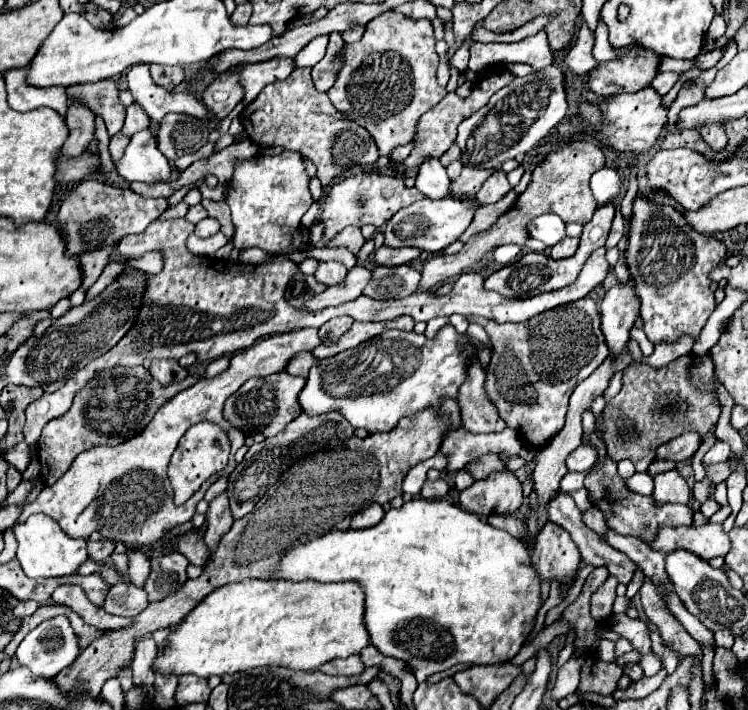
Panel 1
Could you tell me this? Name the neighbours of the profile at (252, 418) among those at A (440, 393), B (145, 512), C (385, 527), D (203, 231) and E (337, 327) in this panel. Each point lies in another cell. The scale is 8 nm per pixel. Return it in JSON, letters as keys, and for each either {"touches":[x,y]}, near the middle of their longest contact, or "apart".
{"A":{"touches":[300,394]},"B":{"touches":[234,392]},"C":"apart","D":"apart","E":"apart"}

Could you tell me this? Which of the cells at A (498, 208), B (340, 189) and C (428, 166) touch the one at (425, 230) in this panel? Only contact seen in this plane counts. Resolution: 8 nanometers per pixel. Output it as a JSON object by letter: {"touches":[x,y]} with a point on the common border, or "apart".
{"A":{"touches":[469,223]},"B":{"touches":[400,209]},"C":{"touches":[436,198]}}

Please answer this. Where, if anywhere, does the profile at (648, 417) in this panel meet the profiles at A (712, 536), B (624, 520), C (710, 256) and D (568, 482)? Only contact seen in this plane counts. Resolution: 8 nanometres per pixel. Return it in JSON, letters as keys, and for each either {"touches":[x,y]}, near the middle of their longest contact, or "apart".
{"A":"apart","B":{"touches":[606,454]},"C":{"touches":[668,362]},"D":"apart"}

